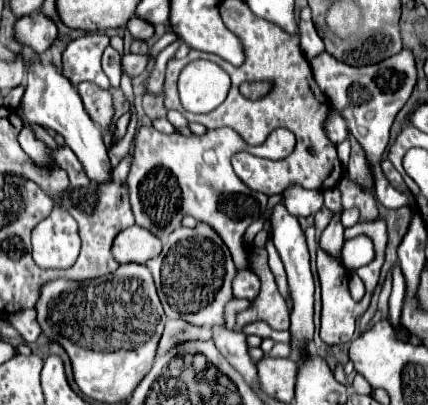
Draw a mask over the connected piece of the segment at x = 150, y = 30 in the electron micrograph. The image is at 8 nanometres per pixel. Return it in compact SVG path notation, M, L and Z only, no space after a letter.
M141 17L129 19L127 29L131 31L131 35L133 35L135 39L141 39L141 41L147 41L147 39L151 39L151 37L155 35L155 27L153 27L151 23L147 23L145 19L141 19Z

